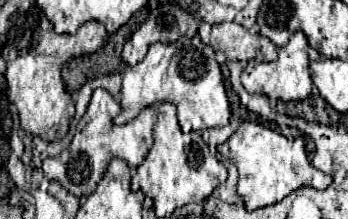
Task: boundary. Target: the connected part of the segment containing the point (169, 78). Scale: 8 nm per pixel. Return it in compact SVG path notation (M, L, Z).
M192 37L192 39L180 39L178 43L154 43L146 57L136 63L134 67L128 67L122 73L122 108L121 112L114 119L116 125L127 124L132 121L144 107L162 103L162 101L172 101L178 107L178 119L180 119L180 127L184 129L184 133L188 131L198 131L198 129L208 129L208 127L224 127L230 119L230 103L226 97L226 89L224 89L224 79L220 73L220 65L214 59L216 51L210 45L204 45L200 41L200 37Z

